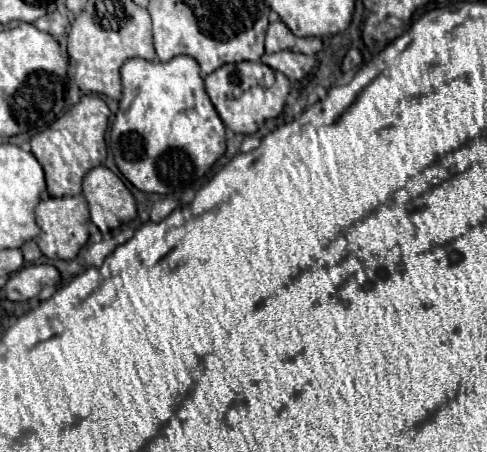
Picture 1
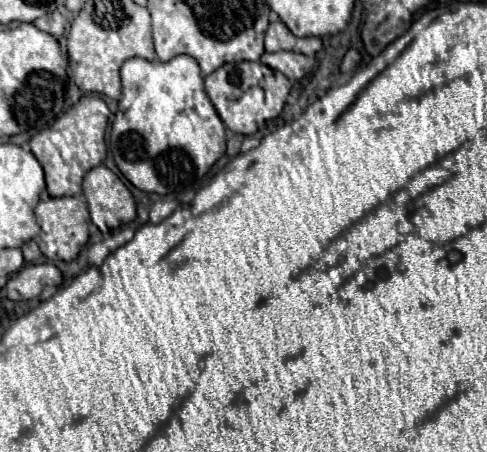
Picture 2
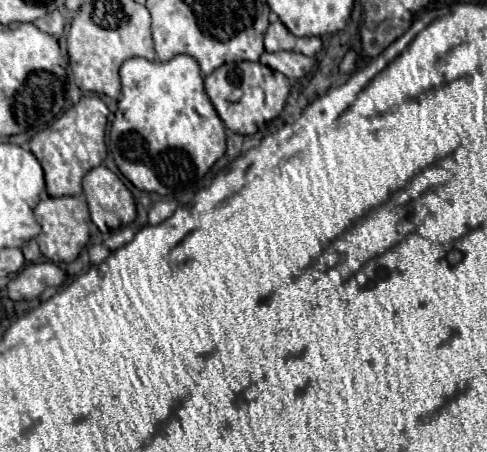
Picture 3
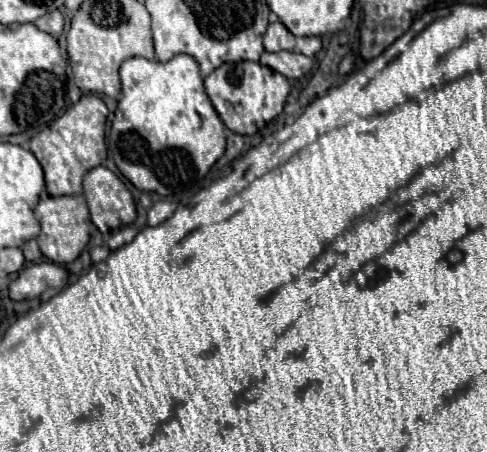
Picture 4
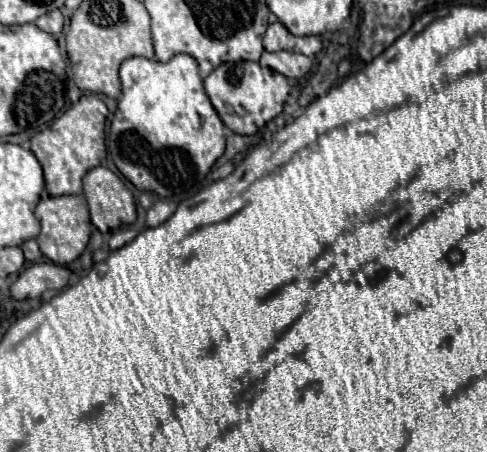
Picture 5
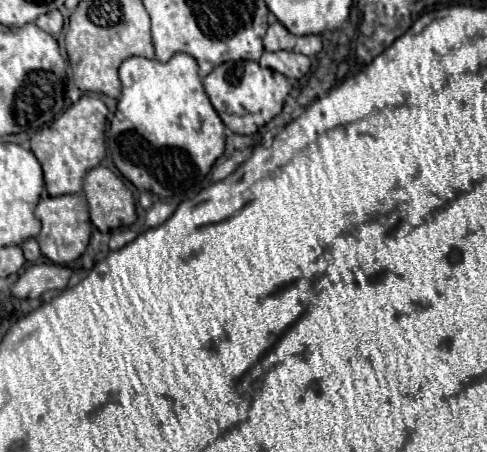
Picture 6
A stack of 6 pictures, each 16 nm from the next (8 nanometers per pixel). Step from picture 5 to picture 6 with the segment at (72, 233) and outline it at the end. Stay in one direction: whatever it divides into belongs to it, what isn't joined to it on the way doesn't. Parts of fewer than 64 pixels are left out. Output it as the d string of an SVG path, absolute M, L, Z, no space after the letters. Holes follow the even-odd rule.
M82 194L42 198L36 206L36 218L42 224L42 232L36 240L46 258L50 258L54 264L70 264L82 256L90 240L88 204Z

